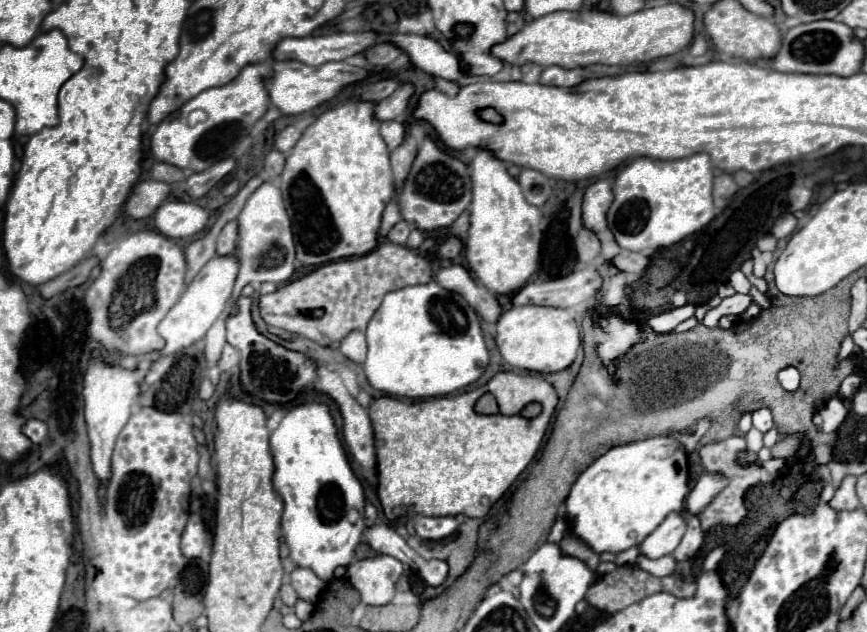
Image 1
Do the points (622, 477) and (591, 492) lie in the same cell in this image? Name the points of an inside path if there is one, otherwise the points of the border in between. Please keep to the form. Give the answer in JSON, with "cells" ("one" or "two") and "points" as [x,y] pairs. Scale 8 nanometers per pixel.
{"cells":"one","points":[[606,490]]}

